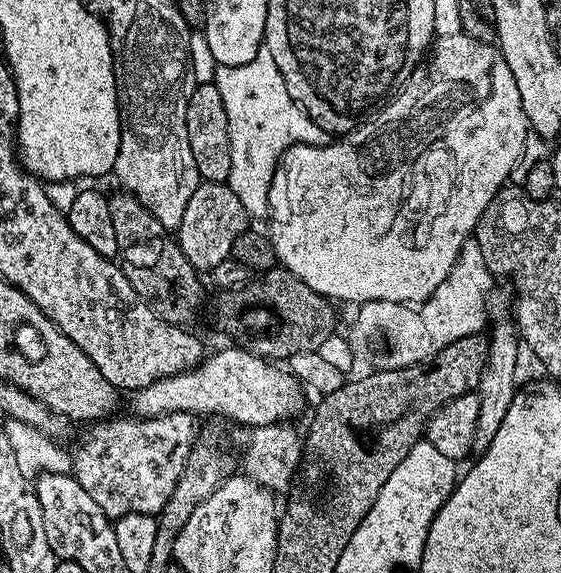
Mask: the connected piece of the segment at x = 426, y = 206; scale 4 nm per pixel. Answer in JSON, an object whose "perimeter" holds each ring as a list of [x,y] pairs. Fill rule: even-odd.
{"perimeter":[[[457,34],[446,35],[433,44],[424,66],[411,75],[408,90],[402,93],[407,95],[399,94],[391,98],[372,121],[363,123],[350,134],[335,138],[321,147],[292,147],[281,160],[281,170],[286,170],[284,188],[292,194],[284,203],[285,209],[290,210],[290,219],[284,220],[274,232],[269,232],[268,238],[274,246],[275,260],[291,275],[304,281],[304,285],[308,285],[308,289],[314,290],[316,294],[325,295],[331,301],[347,299],[352,305],[381,299],[407,305],[421,304],[448,277],[464,241],[475,234],[484,209],[488,209],[499,191],[507,186],[509,179],[506,178],[513,173],[514,166],[526,147],[526,135],[528,136],[520,89],[516,77],[512,75],[512,69],[508,67],[508,61],[494,43],[481,43],[471,35]]]}

